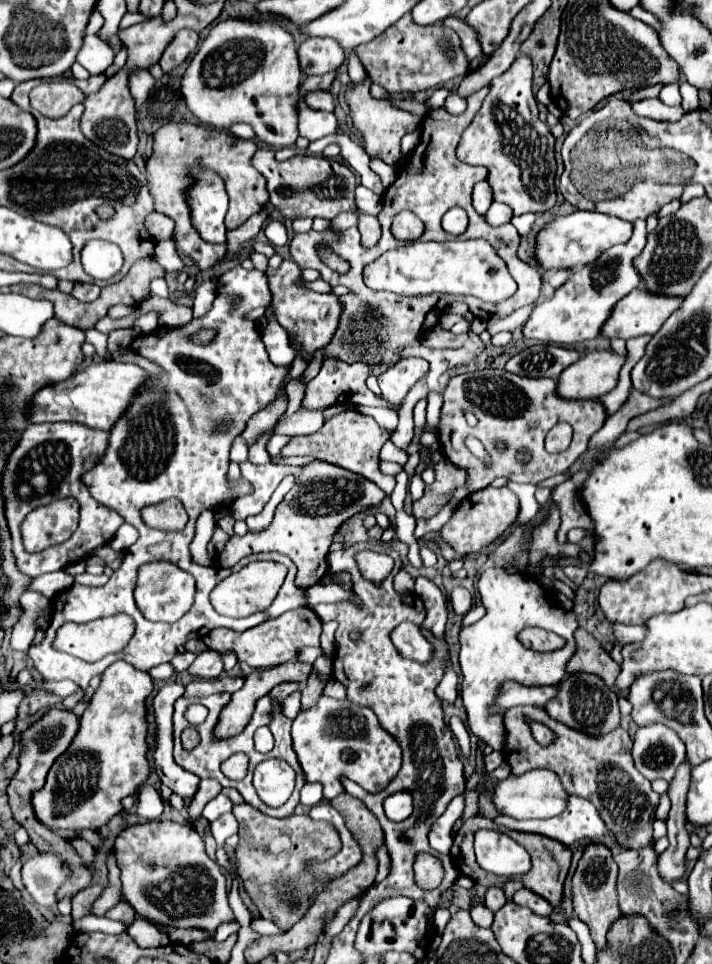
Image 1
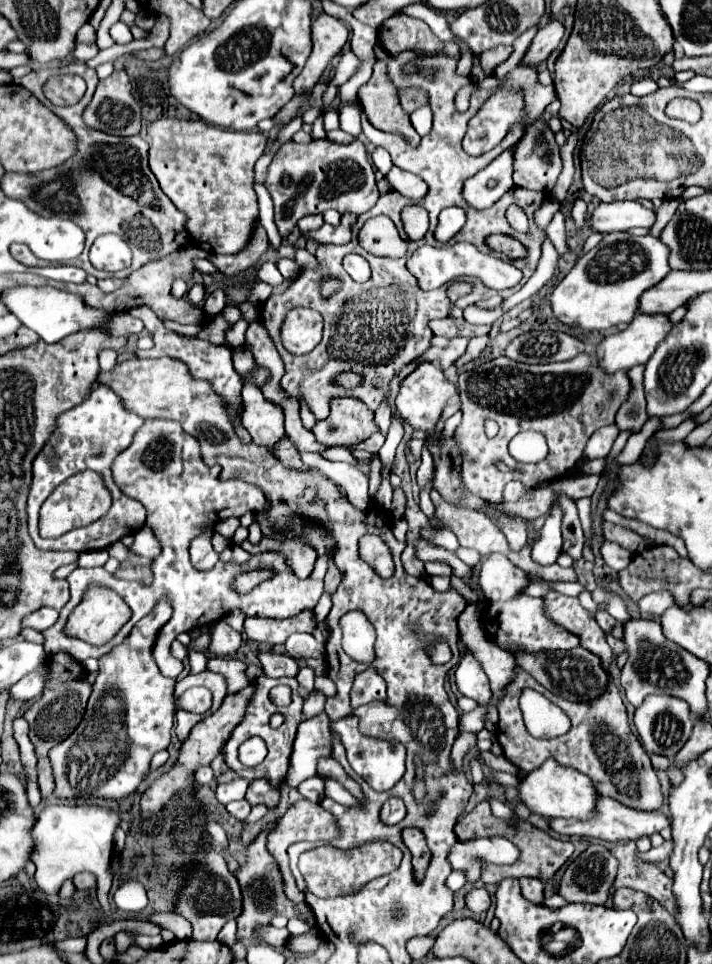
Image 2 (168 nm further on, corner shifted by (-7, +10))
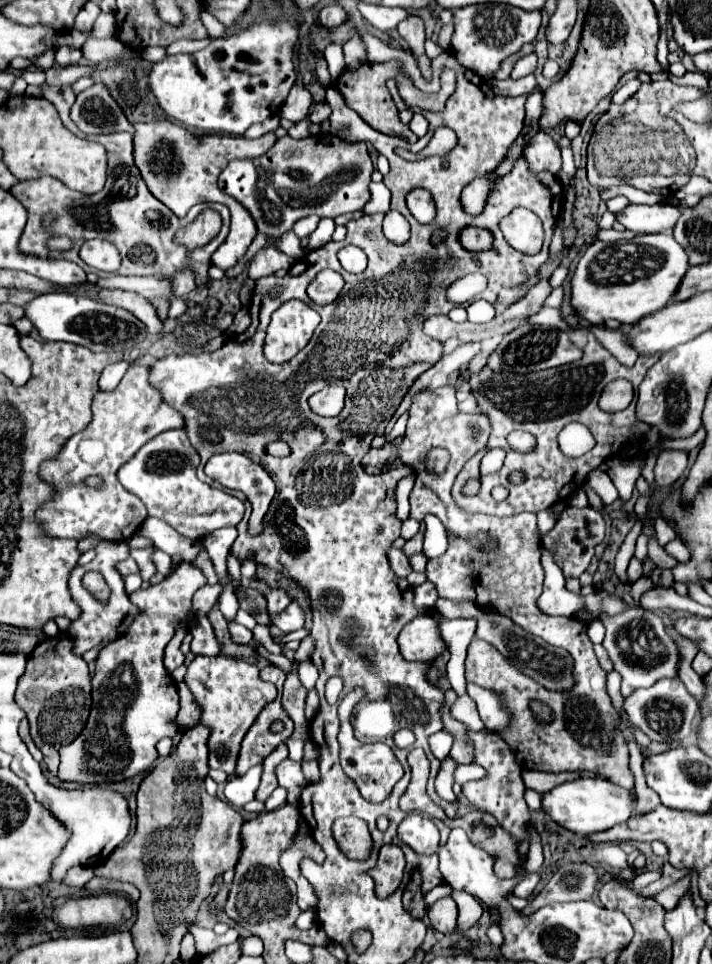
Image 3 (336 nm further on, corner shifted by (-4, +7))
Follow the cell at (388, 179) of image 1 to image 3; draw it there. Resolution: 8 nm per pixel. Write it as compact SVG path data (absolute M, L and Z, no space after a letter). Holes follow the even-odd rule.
M424 189L410 191L410 195L406 197L406 203L408 203L408 209L412 211L412 215L418 223L428 225L428 223L434 221L436 205L434 205L434 199L428 191L424 191Z

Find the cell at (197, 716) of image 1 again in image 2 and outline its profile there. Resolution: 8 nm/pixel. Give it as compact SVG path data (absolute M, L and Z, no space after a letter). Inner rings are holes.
M161 598L155 608L141 618L131 634L125 638L123 644L113 648L109 656L103 656L99 660L99 676L93 684L93 694L87 704L87 712L77 726L77 730L57 744L49 752L49 760L53 766L53 776L55 776L55 796L65 798L65 800L91 800L91 798L105 798L105 800L123 800L129 794L137 790L141 784L141 778L145 770L149 768L149 762L155 752L167 750L169 746L169 732L173 724L173 716L177 708L185 708L189 712L203 714L211 708L211 692L207 688L191 688L191 694L183 694L181 700L175 700L173 688L175 680L169 680L161 676L153 656L151 656L151 646L153 646L153 636L157 636L157 628L165 624L173 614L173 608L167 598Z

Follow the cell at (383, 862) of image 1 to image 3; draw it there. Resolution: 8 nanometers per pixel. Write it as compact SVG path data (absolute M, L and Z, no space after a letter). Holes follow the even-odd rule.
M302 759L302 773L306 777L308 783L316 783L318 781L318 761L316 759Z

